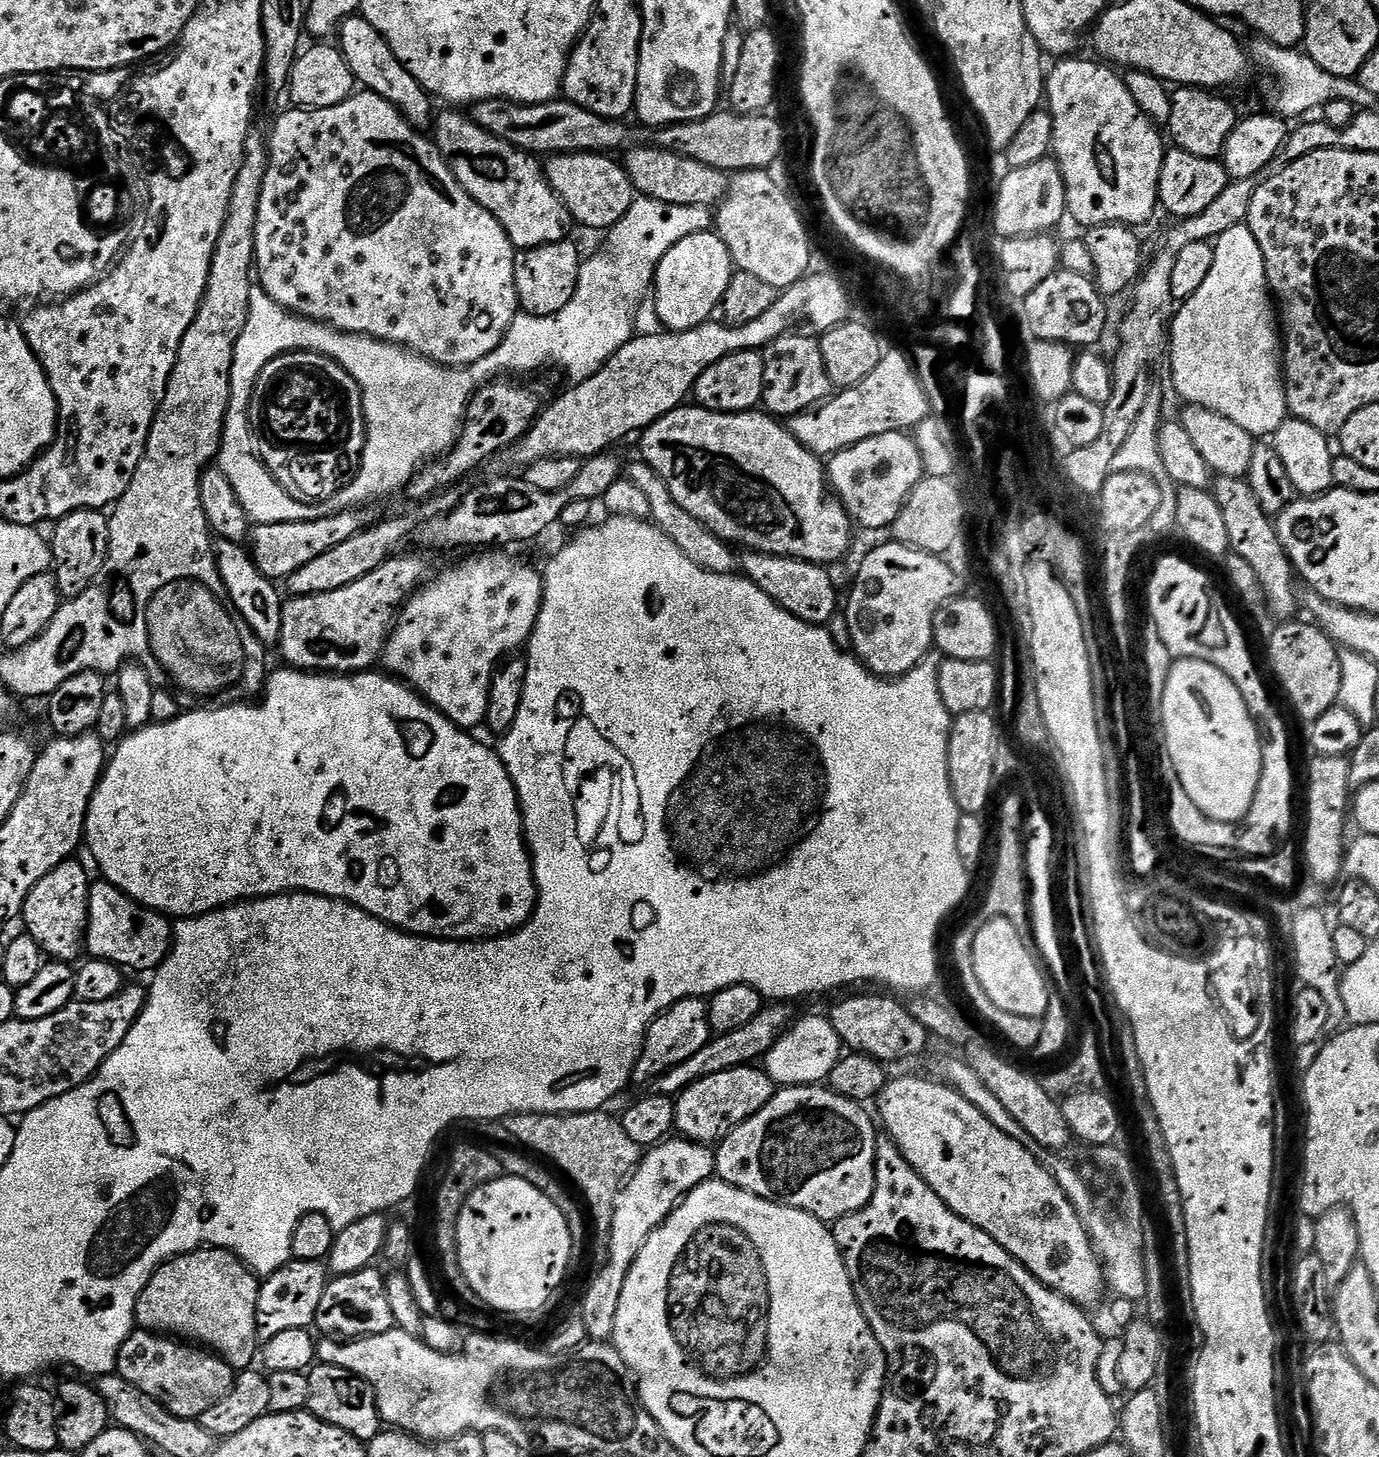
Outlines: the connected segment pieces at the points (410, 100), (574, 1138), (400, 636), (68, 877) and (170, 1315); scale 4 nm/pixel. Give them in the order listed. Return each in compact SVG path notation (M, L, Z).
M357 14L344 21L338 33L338 47L340 53L346 58L357 85L386 98L386 102L393 104L403 114L411 128L428 130L433 127L433 97L420 85L418 78L414 78L414 74L410 74L410 70L406 70L406 66L398 62L394 50L390 50L382 34L378 34L378 30L374 30L374 26L366 22L364 15Z
M601 1110L548 1116L544 1112L518 1112L507 1117L502 1124L502 1127L517 1140L515 1141L517 1145L525 1144L520 1146L529 1153L545 1161L553 1160L557 1164L555 1167L573 1185L576 1183L584 1191L583 1203L591 1219L593 1216L597 1226L604 1228L603 1230L611 1229L620 1189L635 1172L642 1155L642 1149L626 1135L626 1130L621 1126L619 1119L615 1115L607 1116L606 1113L607 1111Z
M488 550L483 554L472 554L469 560L464 560L461 564L456 564L453 568L448 568L445 572L440 572L431 577L423 586L416 589L408 600L407 604L400 609L394 627L388 634L388 645L384 647L382 657L382 668L385 673L399 678L409 688L420 693L433 708L438 709L443 716L447 716L457 728L465 730L476 730L479 724L483 725L488 719L488 703L490 703L490 692L492 690L492 675L500 667L502 661L515 648L523 649L532 638L532 631L536 629L540 607L544 605L544 577L541 569L531 568L528 564L523 564L520 560L515 560L512 556L503 556L503 551Z
M73 858L50 870L50 874L46 874L46 878L42 878L42 882L38 882L34 890L30 890L24 903L23 931L36 939L45 954L56 962L79 961L86 940L90 879L88 880L87 870L78 861L79 859Z
M201 1246L185 1256L167 1260L146 1282L146 1290L136 1303L136 1324L145 1332L171 1334L188 1342L199 1342L211 1350L234 1370L248 1370L258 1360L258 1341L256 1339L256 1303L260 1293L261 1281L255 1272L225 1248Z

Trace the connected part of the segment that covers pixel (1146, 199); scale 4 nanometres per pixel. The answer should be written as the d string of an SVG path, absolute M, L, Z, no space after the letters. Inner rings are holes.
M1064 58L1051 65L1050 71L1046 76L1046 111L1052 116L1054 124L1054 134L1052 135L1052 152L1054 159L1062 170L1062 178L1066 186L1066 202L1068 203L1067 215L1073 216L1078 223L1084 224L1085 229L1093 228L1099 224L1126 224L1129 226L1141 226L1158 212L1158 201L1160 198L1160 175L1162 174L1162 162L1166 151L1166 140L1162 135L1161 129L1153 124L1152 119L1134 102L1134 97L1130 95L1125 77L1121 75L1115 67L1109 66L1104 62L1092 60L1076 60L1077 58Z

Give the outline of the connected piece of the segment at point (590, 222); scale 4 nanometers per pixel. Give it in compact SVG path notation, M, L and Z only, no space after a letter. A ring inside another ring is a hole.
M567 152L561 156L547 157L543 165L549 186L572 215L573 221L584 228L613 228L630 210L638 193L626 174L623 163L612 161L613 157L599 152Z

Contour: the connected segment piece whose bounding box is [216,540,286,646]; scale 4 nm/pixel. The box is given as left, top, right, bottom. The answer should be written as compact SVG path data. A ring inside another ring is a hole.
M220 540L216 548L216 565L220 571L222 582L226 582L226 590L230 594L230 598L234 602L234 606L238 606L238 614L242 614L242 618L246 618L246 622L254 630L254 634L265 646L276 646L280 643L280 635L282 634L282 616L286 603L285 597L280 597L280 592L273 581L267 580L258 570L258 566L252 561L252 553L244 544L235 544L229 540Z

